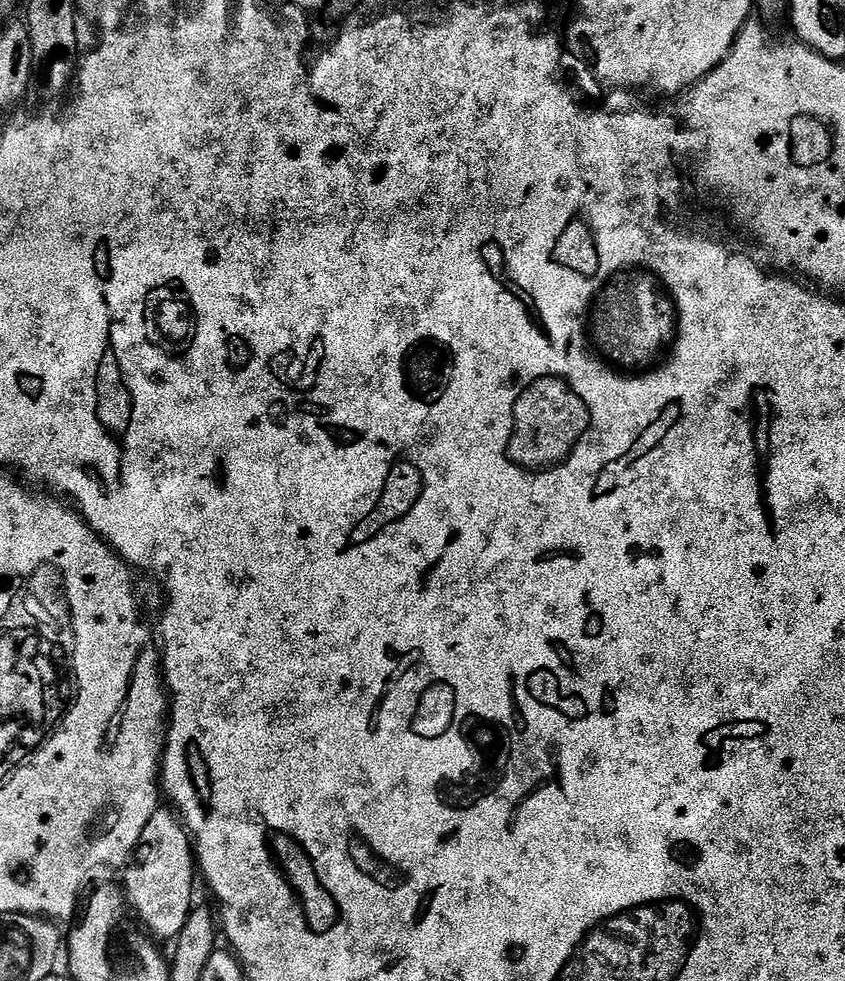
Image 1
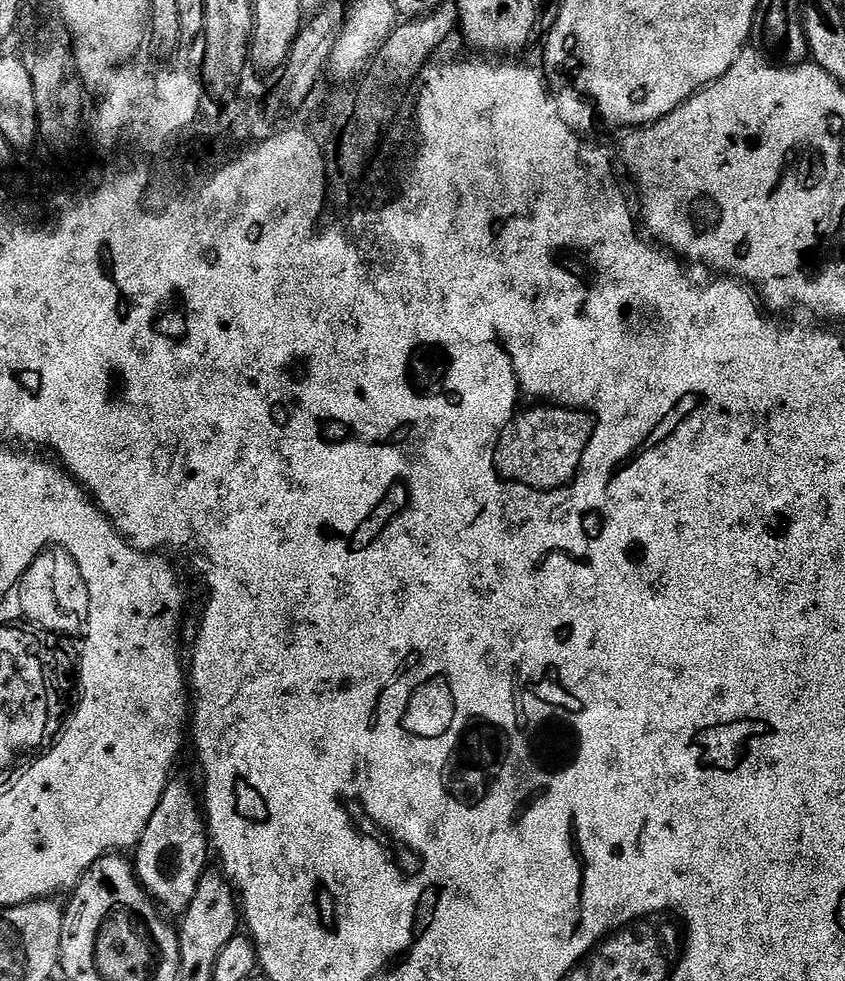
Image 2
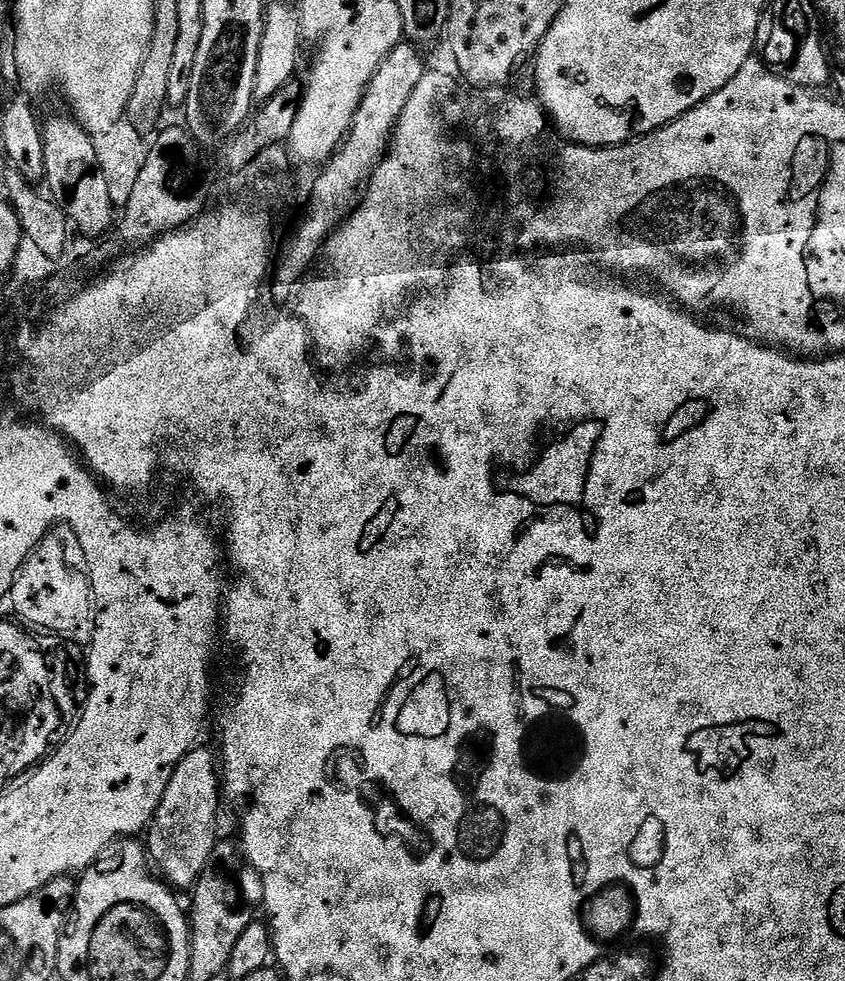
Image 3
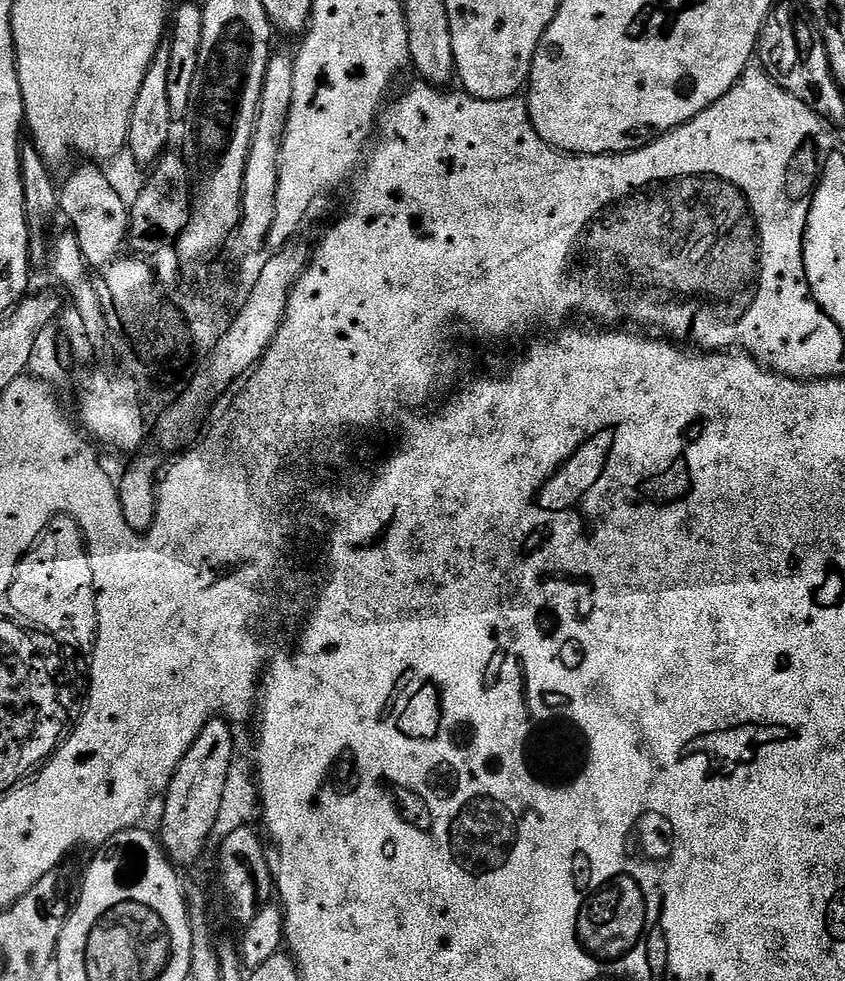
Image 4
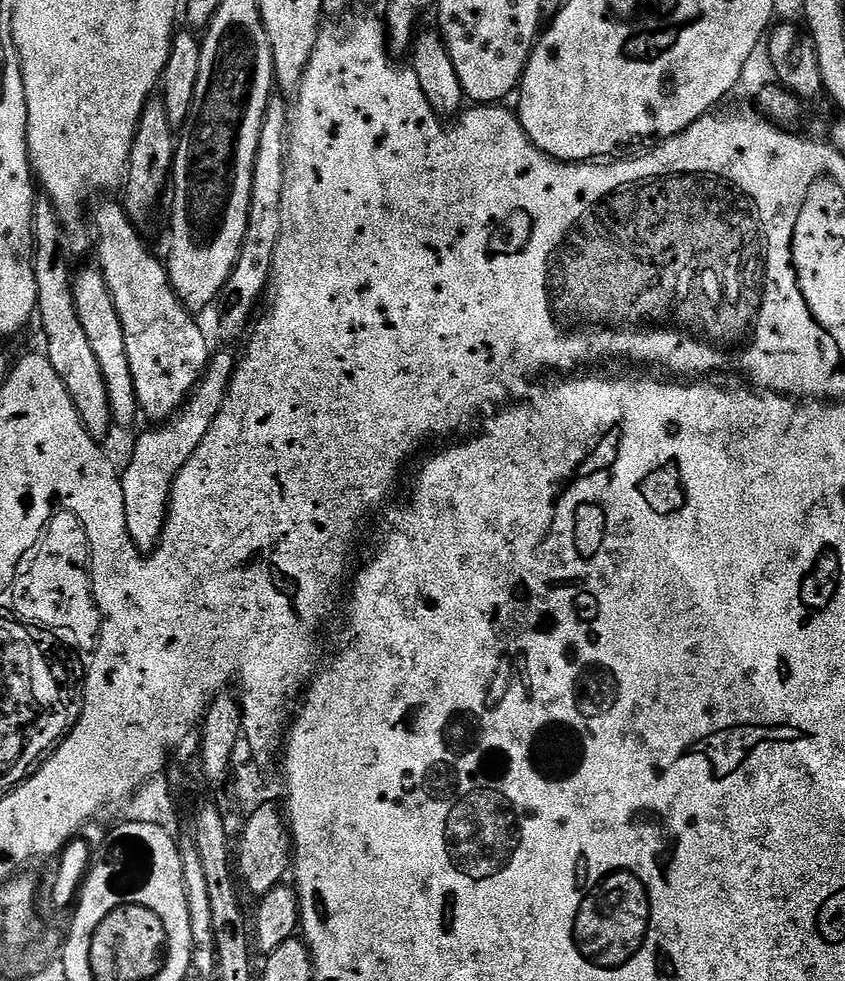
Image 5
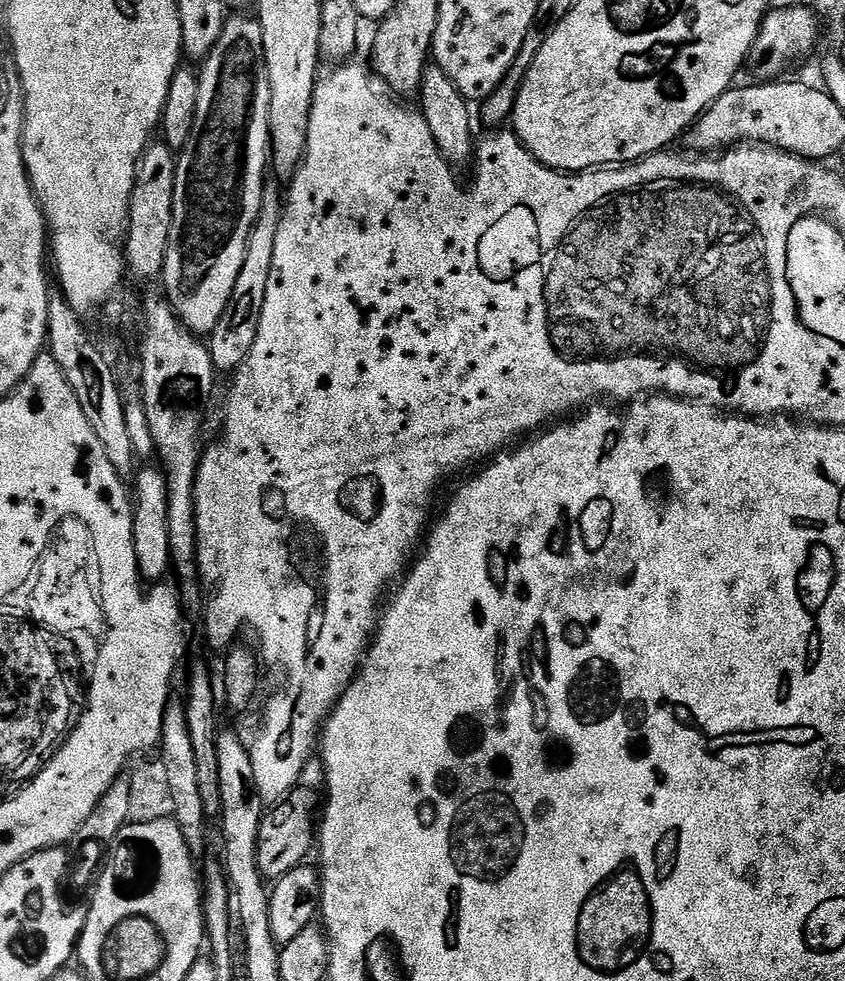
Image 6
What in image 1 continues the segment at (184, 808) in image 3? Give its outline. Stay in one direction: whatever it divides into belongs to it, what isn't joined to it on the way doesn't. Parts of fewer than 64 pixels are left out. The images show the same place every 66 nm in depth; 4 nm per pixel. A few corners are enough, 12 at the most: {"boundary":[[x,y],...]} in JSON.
{"boundary":[[157,808],[122,875],[126,904],[157,941],[194,907],[194,841]]}

